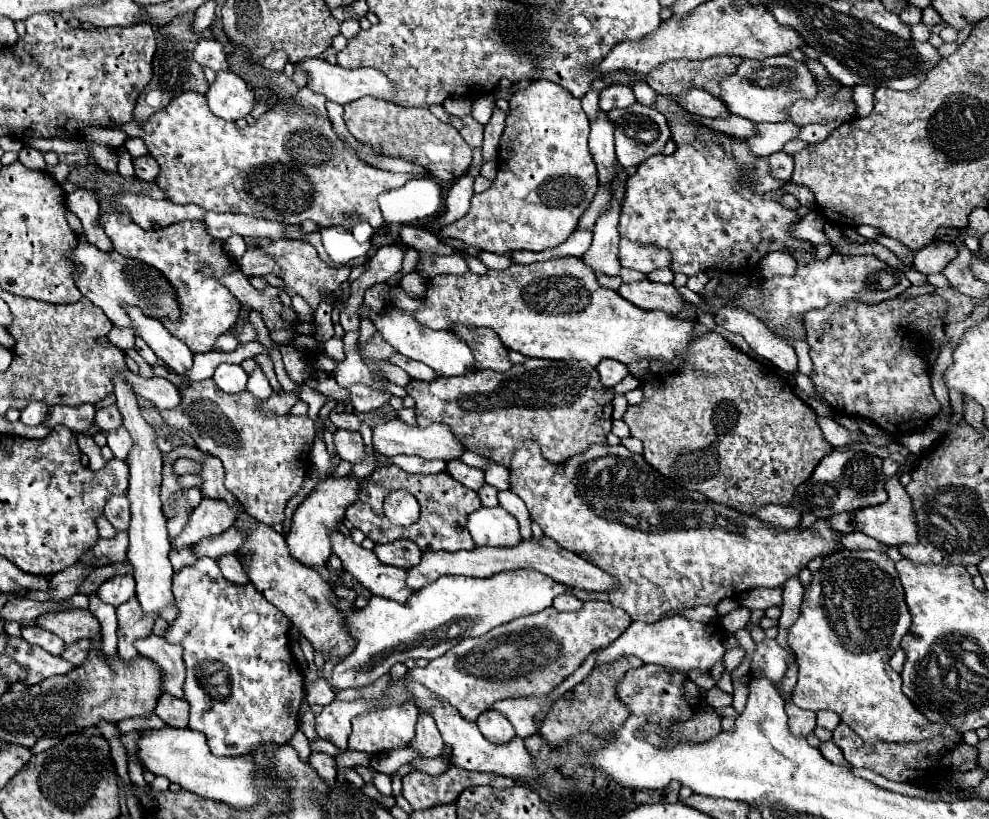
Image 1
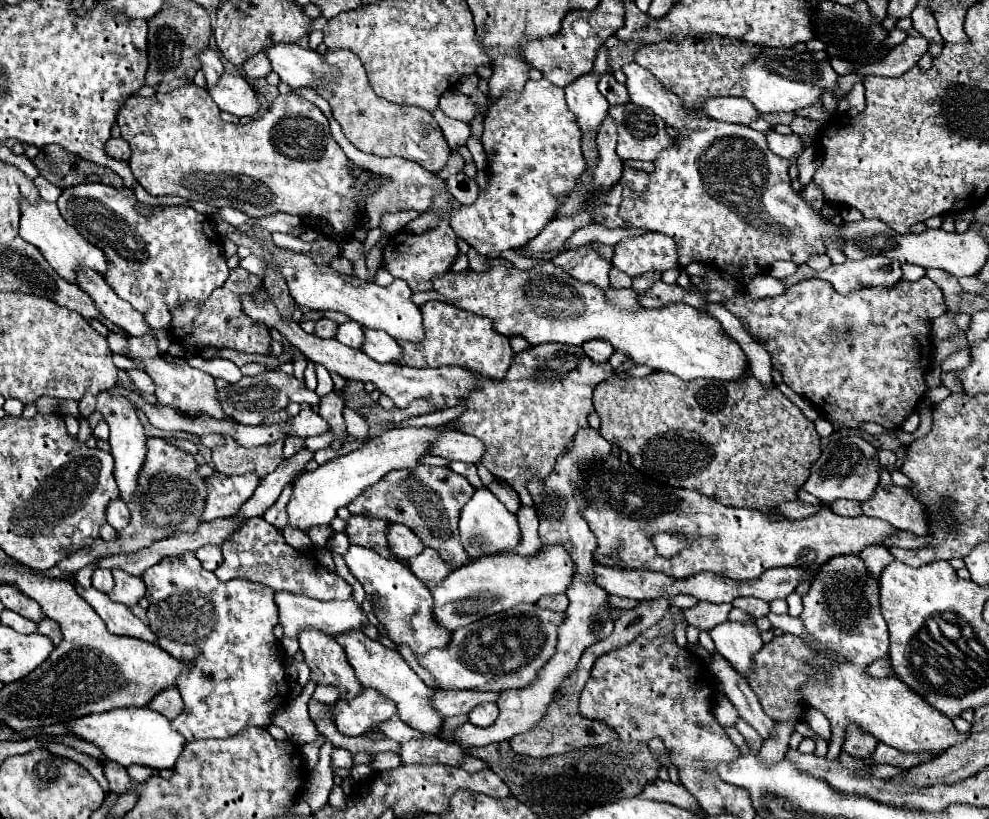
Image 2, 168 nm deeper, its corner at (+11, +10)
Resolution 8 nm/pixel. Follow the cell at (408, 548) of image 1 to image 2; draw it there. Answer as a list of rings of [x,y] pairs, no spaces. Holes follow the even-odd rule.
[[[389,525],[389,531],[387,531],[387,543],[389,543],[389,551],[399,557],[401,561],[405,559],[411,559],[415,555],[419,555],[423,551],[423,543],[421,539],[411,531],[407,529],[405,525]]]

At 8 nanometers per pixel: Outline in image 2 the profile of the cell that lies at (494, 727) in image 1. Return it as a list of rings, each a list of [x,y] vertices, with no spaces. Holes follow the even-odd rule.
[[[483,703],[483,705],[477,705],[475,709],[471,709],[471,713],[467,717],[469,717],[469,723],[473,723],[477,727],[489,727],[495,723],[497,715],[499,715],[499,709],[495,703]]]

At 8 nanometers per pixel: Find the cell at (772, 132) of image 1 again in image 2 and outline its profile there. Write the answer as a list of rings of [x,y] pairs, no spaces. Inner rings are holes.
[[[907,37],[901,45],[893,47],[889,51],[887,57],[883,57],[881,61],[873,63],[873,65],[863,65],[859,67],[855,73],[857,75],[885,75],[885,77],[897,77],[901,73],[905,73],[905,69],[911,69],[913,65],[917,65],[919,57],[927,51],[929,47],[929,39],[923,37]]]

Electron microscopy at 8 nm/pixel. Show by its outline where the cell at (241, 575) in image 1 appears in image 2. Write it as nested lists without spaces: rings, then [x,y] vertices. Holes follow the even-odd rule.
[[[205,545],[205,547],[197,549],[195,555],[207,571],[215,571],[223,561],[223,553],[221,553],[219,545]]]

